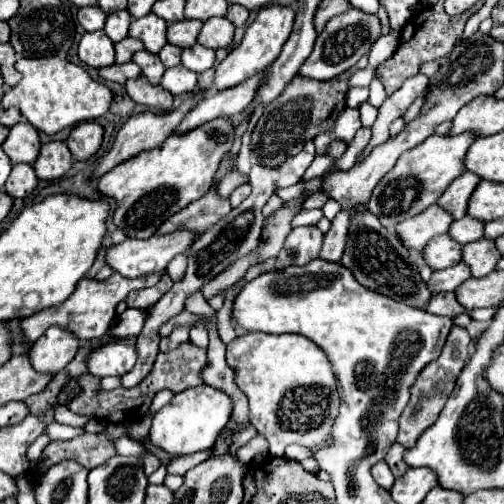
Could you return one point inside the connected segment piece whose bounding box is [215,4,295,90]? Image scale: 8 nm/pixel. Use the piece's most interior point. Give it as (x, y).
(262, 43)

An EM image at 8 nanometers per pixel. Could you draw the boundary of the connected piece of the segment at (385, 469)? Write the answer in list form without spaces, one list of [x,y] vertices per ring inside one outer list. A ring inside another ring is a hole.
[[[381,460],[377,466],[373,466],[373,478],[385,488],[385,490],[389,490],[391,486],[393,486],[393,474],[391,474],[391,470],[389,470],[389,466]]]

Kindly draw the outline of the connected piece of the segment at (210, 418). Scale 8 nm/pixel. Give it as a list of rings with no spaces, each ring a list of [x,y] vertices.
[[[213,386],[187,388],[179,394],[175,394],[171,398],[171,402],[153,416],[149,440],[153,442],[153,446],[161,448],[163,452],[167,452],[175,458],[195,454],[201,450],[209,450],[215,444],[219,432],[225,428],[231,412],[233,412],[233,402],[221,390],[217,390]]]

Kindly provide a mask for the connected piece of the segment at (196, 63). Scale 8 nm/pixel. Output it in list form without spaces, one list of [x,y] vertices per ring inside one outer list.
[[[195,44],[191,48],[185,48],[181,54],[181,64],[197,74],[209,70],[215,64],[215,50],[209,50],[201,44]]]

